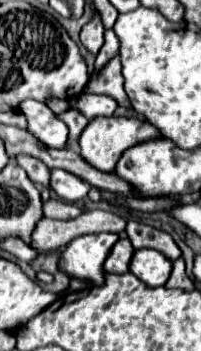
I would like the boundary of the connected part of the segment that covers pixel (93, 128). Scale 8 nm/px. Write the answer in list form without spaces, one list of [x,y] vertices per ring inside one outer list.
[[[98,117],[88,123],[88,127],[80,135],[80,155],[86,163],[90,163],[94,169],[100,169],[102,173],[114,173],[118,159],[122,153],[138,143],[146,143],[152,139],[160,139],[162,135],[154,125],[150,125],[144,119],[134,117]]]

